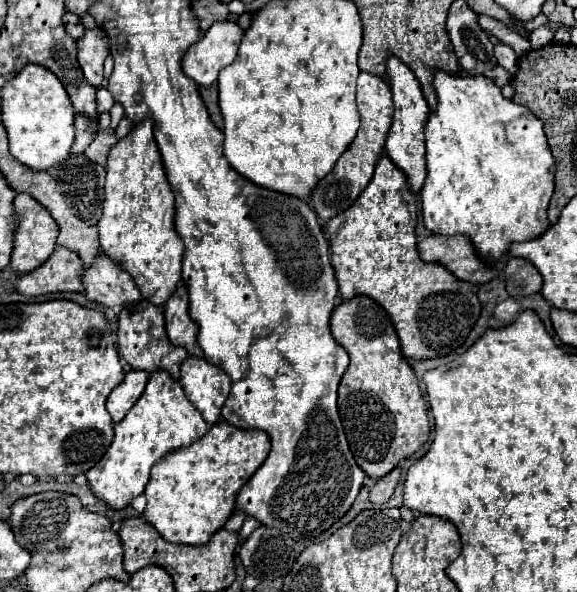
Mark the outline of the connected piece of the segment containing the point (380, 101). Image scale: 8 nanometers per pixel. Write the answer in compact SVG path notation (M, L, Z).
M369 72L359 74L359 80L357 80L357 110L359 110L359 116L361 116L361 128L359 128L355 140L349 144L347 152L343 152L343 156L337 160L335 168L325 178L319 180L317 188L313 188L313 192L309 196L309 206L325 222L329 218L337 216L339 212L347 210L355 202L355 198L369 184L377 158L383 154L385 136L387 136L387 130L389 130L391 118L393 118L393 102L391 102L391 88L381 76L375 76L375 74L369 74Z

